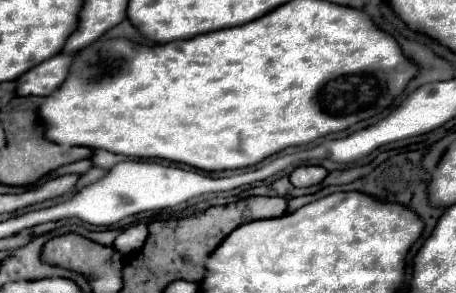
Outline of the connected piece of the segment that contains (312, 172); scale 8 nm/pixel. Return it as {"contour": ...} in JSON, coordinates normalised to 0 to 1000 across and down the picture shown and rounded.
{"contour":[[[691,563],[651,570],[638,590],[638,625],[647,638],[682,638],[682,631],[700,631],[713,604],[717,604],[717,577],[708,570],[691,570]]]}

